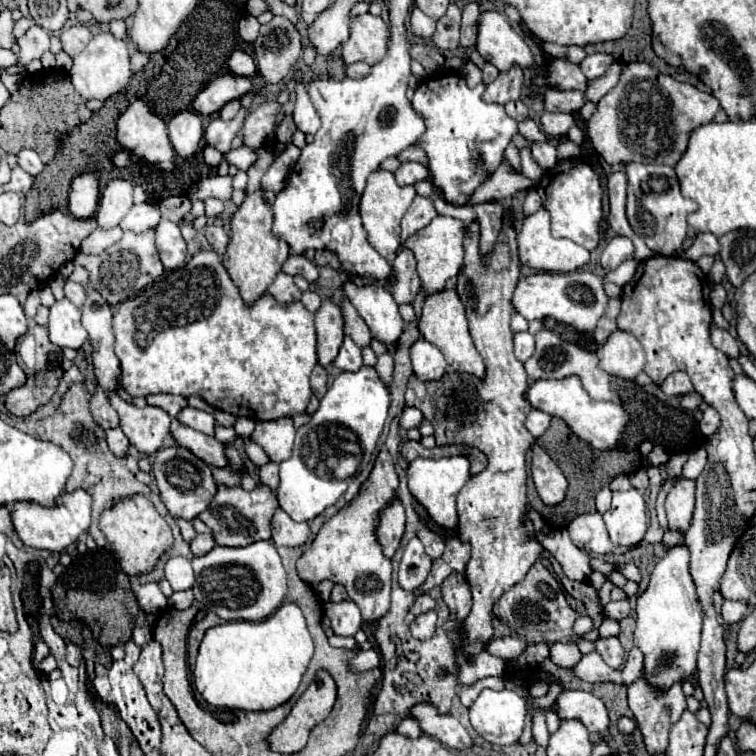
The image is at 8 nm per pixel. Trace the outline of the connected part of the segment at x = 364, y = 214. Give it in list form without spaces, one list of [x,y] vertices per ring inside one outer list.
[[[376,170],[374,174],[370,174],[370,178],[366,182],[366,190],[364,190],[362,200],[360,200],[360,218],[362,218],[364,230],[368,232],[368,242],[388,262],[394,262],[396,252],[402,244],[402,240],[400,240],[400,220],[402,220],[404,212],[408,210],[408,206],[412,204],[414,196],[416,196],[414,186],[398,186],[396,180],[394,180],[394,174],[386,172],[386,170]]]

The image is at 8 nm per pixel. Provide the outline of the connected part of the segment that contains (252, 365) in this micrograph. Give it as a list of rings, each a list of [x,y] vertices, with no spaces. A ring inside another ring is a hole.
[[[200,250],[192,256],[184,268],[176,268],[166,272],[160,280],[144,288],[136,298],[120,302],[116,312],[114,312],[114,336],[116,336],[116,356],[122,366],[122,386],[130,396],[142,396],[146,398],[148,394],[180,394],[180,396],[198,396],[206,400],[210,406],[224,410],[234,416],[246,416],[252,420],[278,420],[278,418],[294,418],[296,414],[302,414],[312,398],[312,388],[310,388],[310,372],[318,364],[316,360],[316,330],[314,330],[314,318],[312,314],[302,306],[302,302],[292,302],[292,304],[280,304],[270,294],[264,294],[258,298],[254,304],[246,304],[240,296],[238,286],[232,282],[226,266],[222,264],[220,256],[214,250]]]

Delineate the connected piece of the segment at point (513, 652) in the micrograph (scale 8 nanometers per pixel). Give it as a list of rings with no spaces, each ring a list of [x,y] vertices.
[[[504,636],[502,642],[490,642],[488,644],[488,652],[492,656],[498,656],[502,660],[512,660],[516,658],[518,654],[522,654],[526,648],[526,642],[520,640],[520,638],[514,638],[514,636]]]

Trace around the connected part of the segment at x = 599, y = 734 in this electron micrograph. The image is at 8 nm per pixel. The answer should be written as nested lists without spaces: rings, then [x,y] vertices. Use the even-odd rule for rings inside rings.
[[[564,690],[558,696],[558,716],[560,720],[578,718],[590,732],[592,744],[608,742],[610,736],[610,716],[600,698],[590,692]]]

